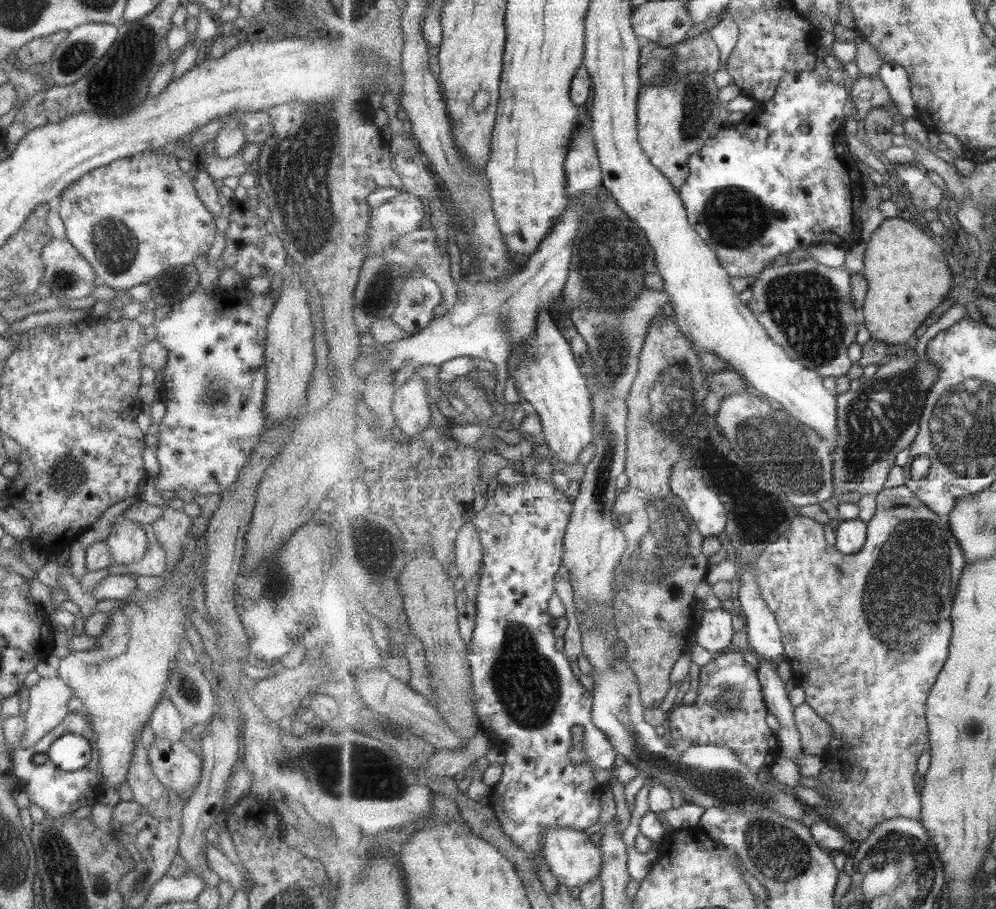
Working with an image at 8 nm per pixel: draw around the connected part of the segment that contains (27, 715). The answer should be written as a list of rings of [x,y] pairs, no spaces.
[[[58,676],[39,677],[39,680],[28,688],[28,698],[21,714],[25,722],[25,732],[15,747],[29,748],[46,732],[55,728],[68,714],[68,702],[72,690]]]

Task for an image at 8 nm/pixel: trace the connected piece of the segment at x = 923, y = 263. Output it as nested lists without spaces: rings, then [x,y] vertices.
[[[901,217],[885,218],[874,230],[864,252],[864,275],[868,280],[867,300],[864,306],[865,324],[871,331],[872,338],[893,344],[907,344],[909,338],[915,334],[915,330],[923,324],[923,320],[935,310],[949,290],[953,288],[953,274],[945,259],[946,249],[944,245],[933,235],[925,234],[921,228],[911,221]]]

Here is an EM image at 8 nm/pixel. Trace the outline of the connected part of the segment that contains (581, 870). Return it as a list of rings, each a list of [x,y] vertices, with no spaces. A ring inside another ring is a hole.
[[[550,828],[544,836],[543,857],[560,884],[583,888],[584,884],[600,878],[602,850],[589,841],[589,835],[574,828]]]

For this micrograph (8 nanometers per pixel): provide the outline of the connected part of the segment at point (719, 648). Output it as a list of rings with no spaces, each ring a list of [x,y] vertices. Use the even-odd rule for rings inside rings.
[[[720,607],[705,611],[702,621],[694,629],[697,644],[710,653],[726,652],[727,646],[733,642],[734,619],[738,611],[723,610]]]

